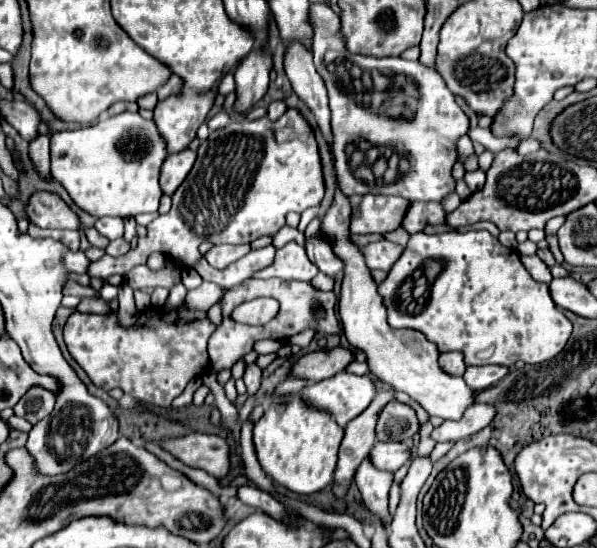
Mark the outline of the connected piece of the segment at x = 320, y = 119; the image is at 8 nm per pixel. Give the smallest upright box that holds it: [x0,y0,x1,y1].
[285,41,331,143]

